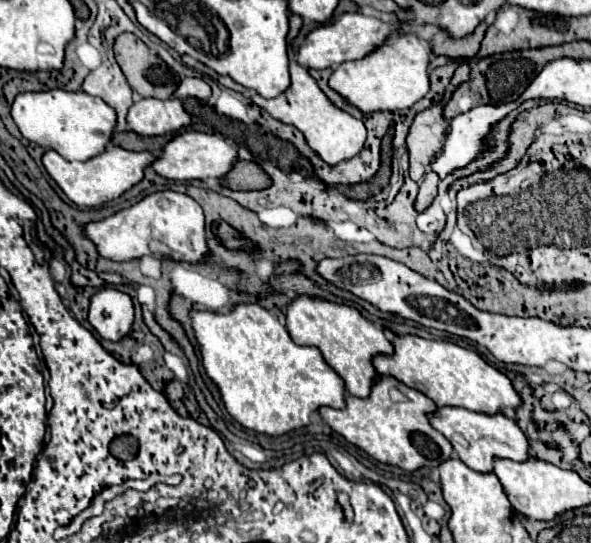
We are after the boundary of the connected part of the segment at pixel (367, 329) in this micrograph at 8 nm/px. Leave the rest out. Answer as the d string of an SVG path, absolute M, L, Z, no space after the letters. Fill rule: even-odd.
M296 296L286 306L286 330L296 344L316 346L324 360L338 372L350 394L366 398L378 376L372 366L372 356L392 354L392 344L386 340L384 332L368 322L356 308L346 304L336 304L316 296Z

